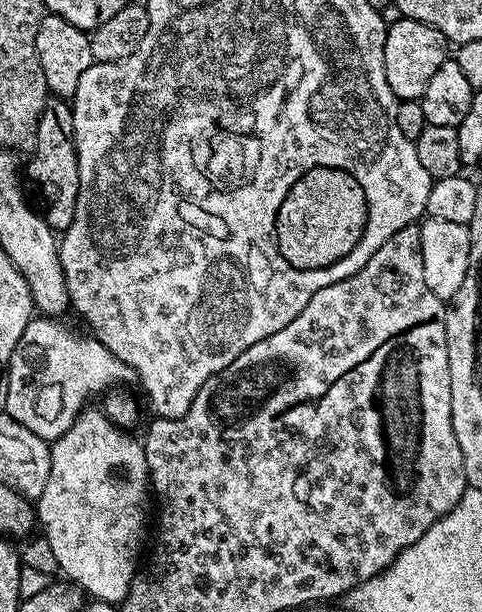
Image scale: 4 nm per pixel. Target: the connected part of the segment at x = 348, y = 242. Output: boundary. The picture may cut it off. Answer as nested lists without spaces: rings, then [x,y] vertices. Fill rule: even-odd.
[[[321,165],[331,167],[327,171],[313,171],[297,187],[289,189],[279,215],[279,251],[287,259],[287,265],[297,273],[307,275],[333,275],[335,281],[343,281],[341,265],[357,257],[357,247],[365,239],[367,227],[371,225],[371,201],[369,189],[359,181],[359,177],[341,165]]]

